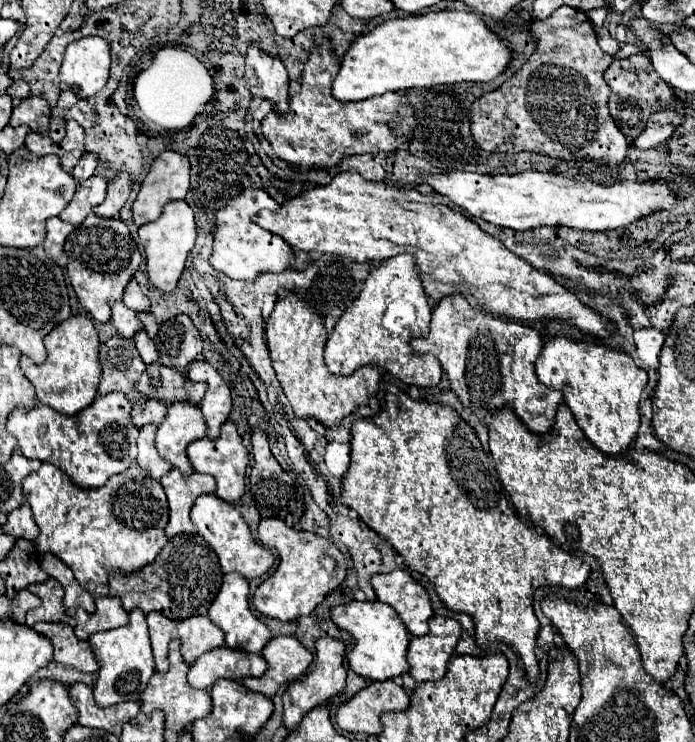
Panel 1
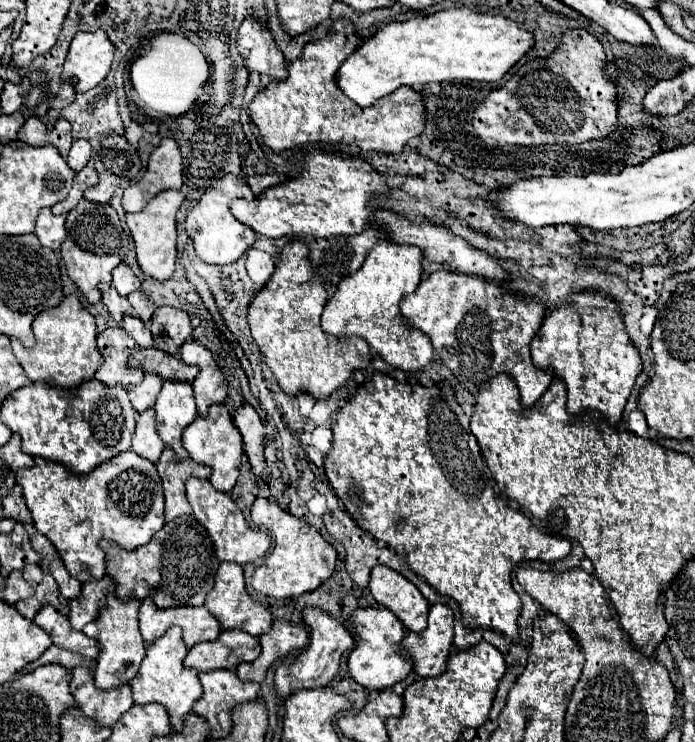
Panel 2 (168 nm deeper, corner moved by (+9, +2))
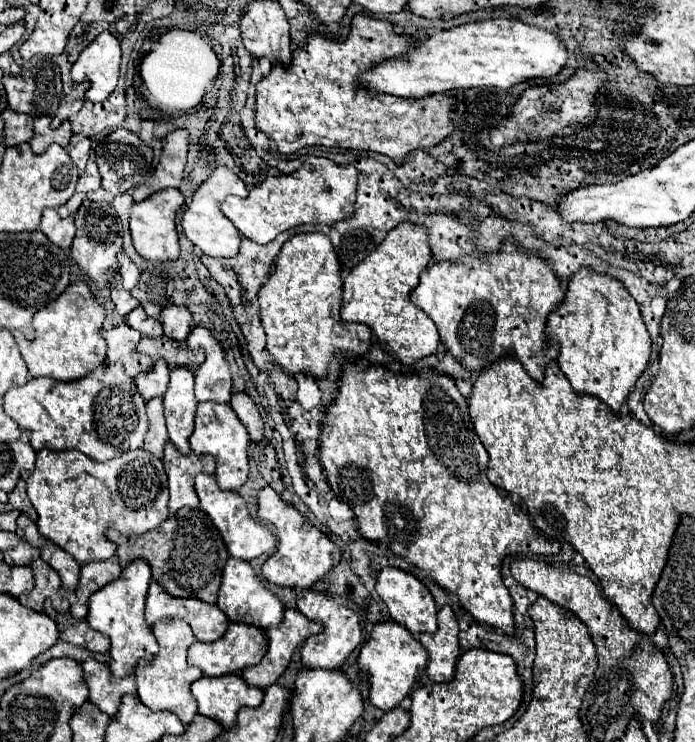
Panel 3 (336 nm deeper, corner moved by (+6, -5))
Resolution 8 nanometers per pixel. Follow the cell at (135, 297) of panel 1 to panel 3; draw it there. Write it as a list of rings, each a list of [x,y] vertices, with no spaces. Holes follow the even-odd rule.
[[[125,252],[118,255],[119,260],[119,273],[121,273],[121,283],[125,291],[131,291],[137,283],[139,283],[141,271],[133,265],[133,261],[127,257]]]

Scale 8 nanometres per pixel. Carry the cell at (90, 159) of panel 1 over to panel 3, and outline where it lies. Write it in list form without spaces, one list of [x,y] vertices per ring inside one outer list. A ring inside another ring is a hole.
[[[73,135],[71,143],[67,145],[67,153],[73,159],[73,163],[77,165],[77,169],[83,173],[87,161],[89,161],[89,139],[83,135]]]

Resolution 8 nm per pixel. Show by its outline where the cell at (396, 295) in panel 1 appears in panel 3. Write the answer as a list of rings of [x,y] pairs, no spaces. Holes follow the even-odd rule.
[[[399,223],[387,233],[383,243],[347,275],[343,283],[341,319],[347,323],[367,325],[383,351],[403,365],[413,365],[415,361],[433,355],[439,347],[435,323],[409,299],[409,293],[417,287],[419,275],[429,263],[431,249],[427,245],[427,231],[413,223]]]

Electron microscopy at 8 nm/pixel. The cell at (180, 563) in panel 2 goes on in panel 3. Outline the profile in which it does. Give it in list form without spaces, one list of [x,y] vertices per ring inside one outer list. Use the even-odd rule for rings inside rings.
[[[181,509],[175,517],[161,523],[157,531],[143,537],[125,537],[117,531],[107,531],[107,539],[117,543],[117,557],[121,569],[125,569],[133,559],[143,559],[151,567],[153,579],[163,587],[165,593],[171,597],[181,599],[201,599],[205,603],[217,601],[217,591],[221,583],[221,571],[225,567],[225,561],[229,559],[229,553],[225,549],[225,543],[215,529],[215,525],[209,521],[209,517],[199,509]]]

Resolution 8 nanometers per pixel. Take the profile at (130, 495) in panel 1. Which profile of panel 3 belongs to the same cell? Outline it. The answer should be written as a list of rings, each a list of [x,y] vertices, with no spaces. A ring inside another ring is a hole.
[[[43,449],[37,453],[37,463],[33,471],[23,471],[21,479],[27,483],[27,495],[39,515],[37,527],[39,533],[47,539],[51,539],[55,545],[59,545],[63,551],[67,551],[81,567],[93,561],[107,561],[115,555],[117,545],[107,541],[105,531],[115,529],[121,535],[145,535],[149,531],[155,531],[161,527],[165,519],[169,519],[167,511],[167,475],[163,469],[161,459],[149,455],[143,449],[135,449],[129,453],[123,453],[119,457],[113,457],[113,461],[97,463],[91,461],[81,451],[49,451]]]

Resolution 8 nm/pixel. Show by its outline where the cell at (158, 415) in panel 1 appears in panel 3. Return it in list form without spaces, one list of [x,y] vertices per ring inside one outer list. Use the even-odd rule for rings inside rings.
[[[157,361],[151,371],[145,375],[137,375],[135,385],[145,401],[151,401],[153,397],[161,397],[167,391],[169,385],[169,367],[165,361]]]

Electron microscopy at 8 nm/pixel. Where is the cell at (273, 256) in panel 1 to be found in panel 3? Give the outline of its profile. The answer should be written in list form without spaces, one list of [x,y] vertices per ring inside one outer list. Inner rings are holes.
[[[217,167],[211,177],[197,189],[197,193],[193,195],[193,201],[189,203],[187,211],[183,213],[181,225],[183,225],[183,233],[187,235],[187,239],[191,239],[205,255],[215,257],[215,259],[223,259],[223,257],[235,257],[239,253],[239,245],[241,245],[241,235],[235,229],[235,225],[221,213],[219,205],[223,203],[223,199],[227,199],[229,195],[239,195],[239,197],[247,197],[247,187],[245,183],[229,169],[225,167]]]

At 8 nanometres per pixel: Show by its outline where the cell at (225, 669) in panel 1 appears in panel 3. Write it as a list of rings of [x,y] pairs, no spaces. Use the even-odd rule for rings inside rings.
[[[231,623],[227,633],[213,643],[193,643],[189,647],[189,663],[197,665],[209,677],[221,677],[229,673],[241,673],[245,667],[257,665],[267,651],[265,633],[259,627],[251,627],[247,623]]]

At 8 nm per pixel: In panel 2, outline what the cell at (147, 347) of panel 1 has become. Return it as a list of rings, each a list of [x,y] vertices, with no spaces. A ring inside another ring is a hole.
[[[124,316],[122,328],[136,340],[138,346],[142,346],[142,348],[152,346],[152,336],[150,336],[148,324],[144,324],[142,320],[138,320],[136,316]]]

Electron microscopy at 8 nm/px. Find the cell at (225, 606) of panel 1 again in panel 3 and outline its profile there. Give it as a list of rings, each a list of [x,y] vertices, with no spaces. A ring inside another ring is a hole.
[[[231,557],[227,559],[227,565],[223,569],[217,607],[229,617],[229,621],[249,623],[249,625],[255,625],[259,629],[273,627],[273,625],[281,623],[281,619],[283,619],[281,601],[269,589],[265,589],[261,579],[253,573],[253,567],[241,559],[231,559]]]

